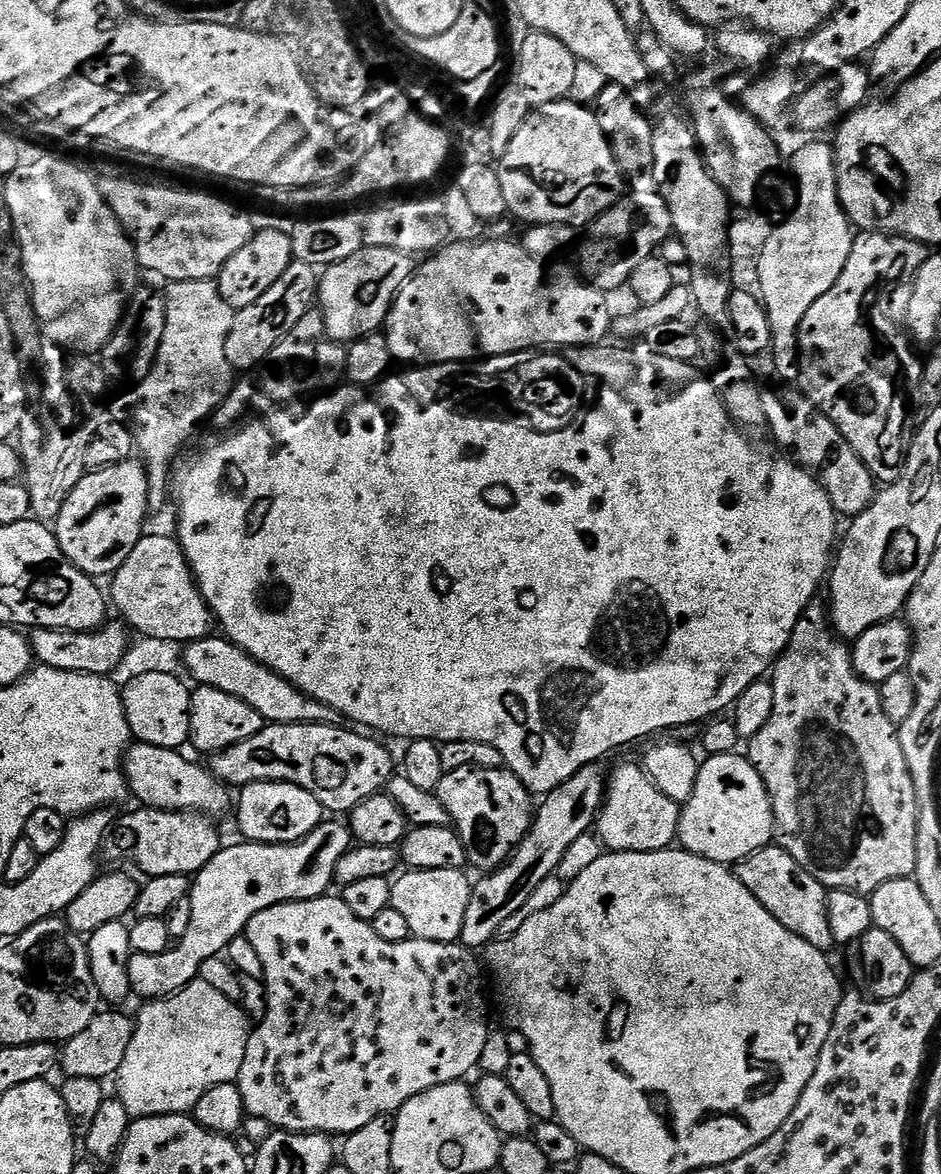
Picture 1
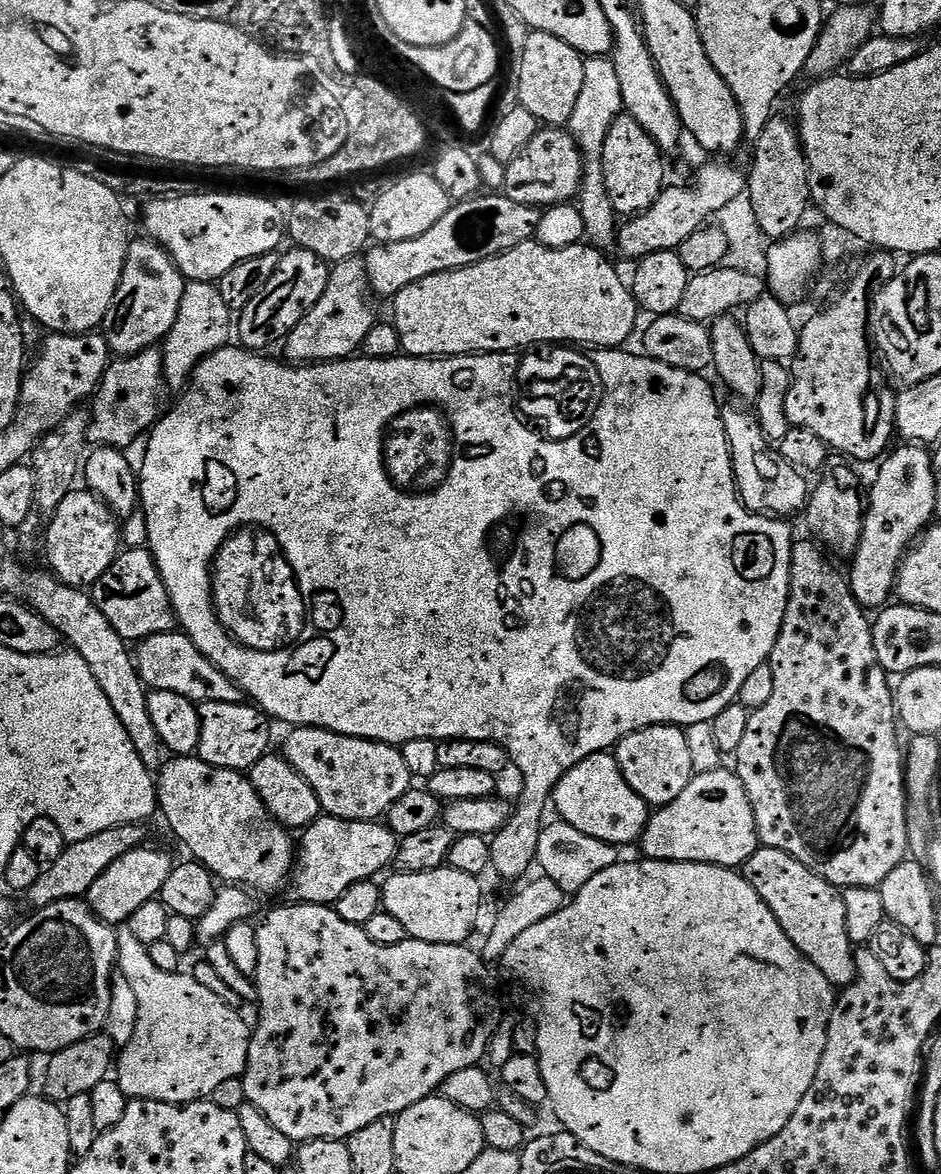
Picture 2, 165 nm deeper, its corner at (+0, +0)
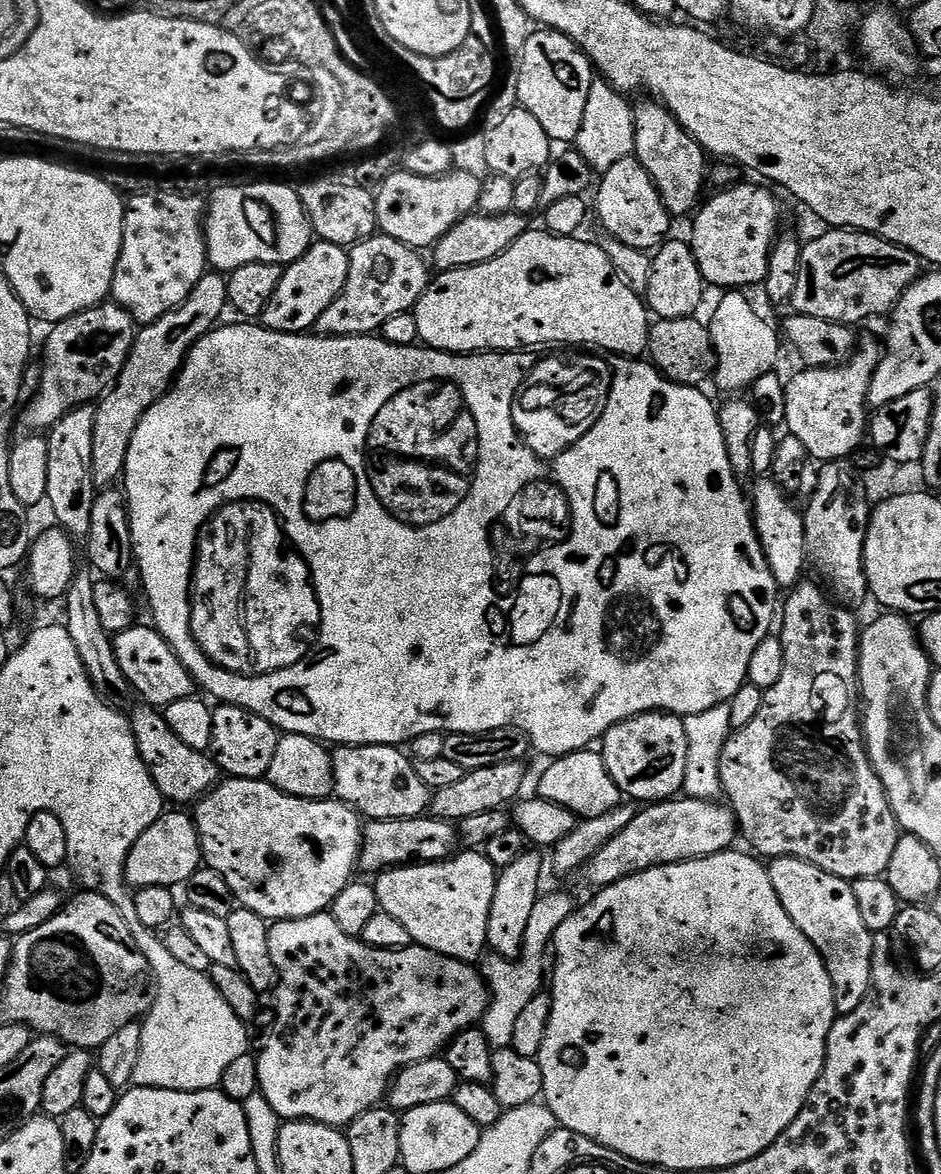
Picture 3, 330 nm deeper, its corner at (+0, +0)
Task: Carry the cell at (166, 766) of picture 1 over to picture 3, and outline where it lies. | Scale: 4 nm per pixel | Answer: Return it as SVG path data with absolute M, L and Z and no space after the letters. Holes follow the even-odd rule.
M224 778L221 779L220 783L217 784L212 791L200 797L194 808L194 819L196 829L200 835L200 851L202 853L203 863L207 865L207 867L215 870L218 874L222 874L222 878L226 878L226 886L230 886L233 897L235 897L243 907L254 910L254 914L258 914L266 921L297 920L298 918L313 916L319 912L328 912L329 909L331 909L334 898L338 898L338 894L342 894L342 890L346 885L353 883L354 876L352 876L352 871L354 873L357 871L360 858L362 817L351 804L343 804L343 802L335 798L326 800L294 798L290 794L278 790L264 778L259 780Z

